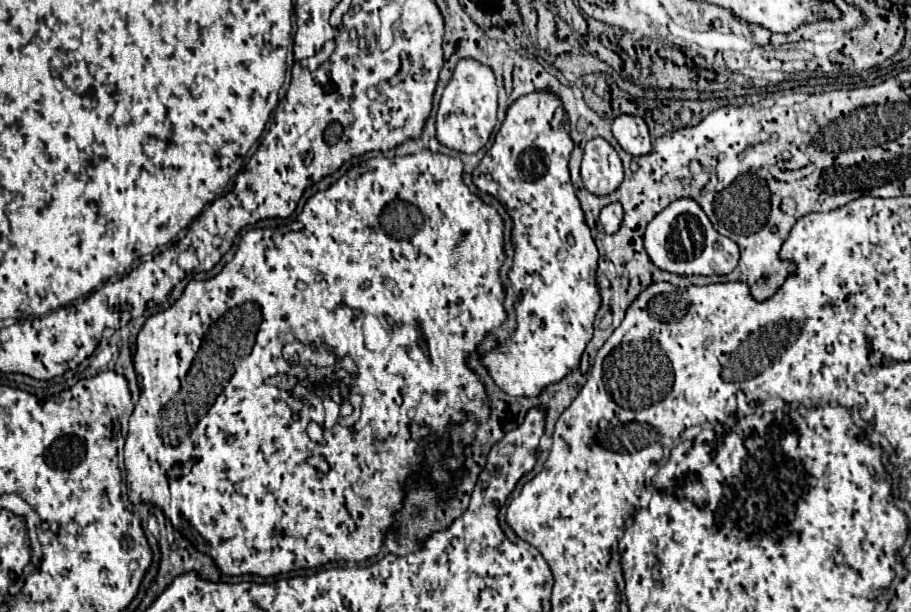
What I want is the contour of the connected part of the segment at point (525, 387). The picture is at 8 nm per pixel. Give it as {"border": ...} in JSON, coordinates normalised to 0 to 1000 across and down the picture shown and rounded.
{"border":[[[603,145],[585,149],[565,162],[557,178],[541,240],[535,247],[519,283],[519,299],[528,312],[546,322],[563,355],[565,426],[559,456],[568,482],[568,538],[559,557],[548,564],[548,570],[530,580],[530,593],[548,636],[563,649],[589,649],[596,632],[616,623],[636,596],[638,577],[651,551],[651,525],[660,498],[653,466],[658,412],[647,371],[642,368],[636,325],[625,292],[625,253],[629,247],[629,227],[620,194],[616,204],[607,201],[611,178],[616,178],[616,162]]]}

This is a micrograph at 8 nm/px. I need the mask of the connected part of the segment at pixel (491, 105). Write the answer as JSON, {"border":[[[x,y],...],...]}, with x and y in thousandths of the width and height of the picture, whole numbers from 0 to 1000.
{"border":[[[506,96],[482,168],[480,227],[493,243],[502,243],[506,250],[524,250],[528,240],[535,237],[543,201],[546,201],[546,136],[541,113],[524,96]]]}

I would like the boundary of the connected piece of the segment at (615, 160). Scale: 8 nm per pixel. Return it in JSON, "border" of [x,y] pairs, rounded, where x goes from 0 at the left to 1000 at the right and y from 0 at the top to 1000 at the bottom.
{"border":[[[653,224],[642,237],[638,292],[644,312],[653,319],[668,319],[684,299],[684,263],[662,224]]]}

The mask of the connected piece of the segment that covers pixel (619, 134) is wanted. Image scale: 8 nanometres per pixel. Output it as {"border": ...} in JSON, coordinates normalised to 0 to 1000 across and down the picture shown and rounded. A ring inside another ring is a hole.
{"border":[[[679,188],[673,194],[673,221],[679,237],[693,253],[708,253],[715,247],[712,208],[706,191]]]}

